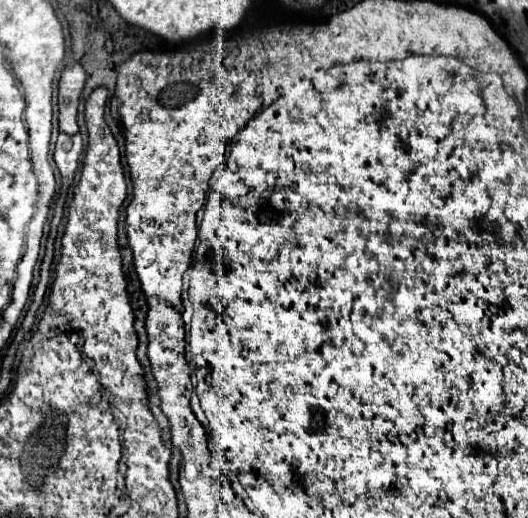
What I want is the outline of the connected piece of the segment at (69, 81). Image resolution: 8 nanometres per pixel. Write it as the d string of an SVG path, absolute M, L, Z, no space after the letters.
M79 63L67 65L59 79L59 129L67 135L79 131L77 105L85 85L85 71Z

